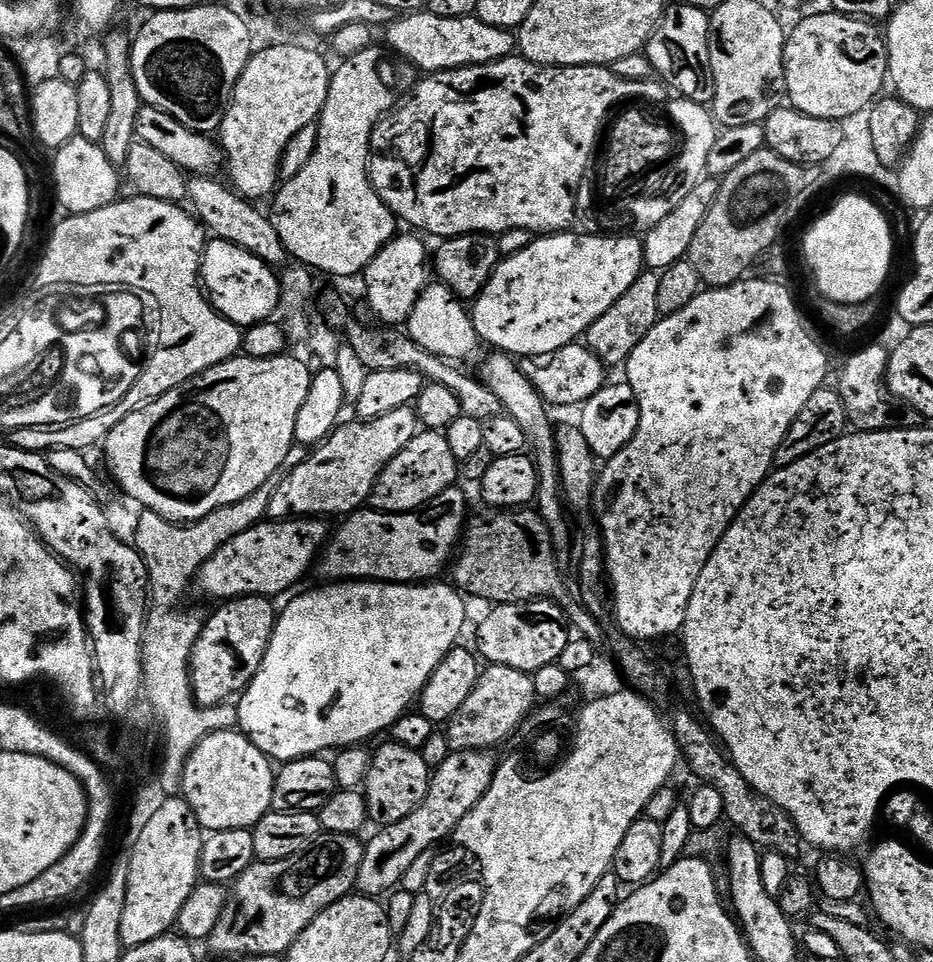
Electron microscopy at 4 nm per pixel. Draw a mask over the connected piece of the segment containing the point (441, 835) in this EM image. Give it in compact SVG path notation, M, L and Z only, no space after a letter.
M491 751L452 752L442 766L431 773L426 798L402 822L385 824L372 841L364 844L364 857L358 867L355 891L361 896L384 898L403 881L406 870L418 854L433 851L444 839L451 837L456 827L478 806L478 802L490 790L490 782L498 767L498 760Z

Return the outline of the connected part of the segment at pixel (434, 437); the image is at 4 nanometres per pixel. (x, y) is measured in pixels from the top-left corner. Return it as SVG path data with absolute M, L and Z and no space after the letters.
M422 430L414 442L406 445L382 470L370 497L370 504L377 512L415 512L433 503L447 488L457 483L458 461L450 454L450 442L443 432Z

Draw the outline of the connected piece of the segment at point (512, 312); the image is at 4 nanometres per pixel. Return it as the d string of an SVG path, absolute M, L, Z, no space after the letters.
M565 230L541 235L520 253L501 259L490 282L486 282L482 294L476 297L470 308L472 325L485 345L493 344L493 349L513 358L551 356L562 350L562 346L577 343L587 333L588 327L598 322L598 318L602 318L602 314L606 314L606 310L610 310L610 306L614 306L614 302L618 302L618 298L622 298L622 294L626 294L645 271L641 237L627 234L575 236L574 233Z

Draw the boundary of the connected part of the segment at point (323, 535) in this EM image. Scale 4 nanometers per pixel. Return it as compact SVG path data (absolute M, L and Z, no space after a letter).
M297 518L294 520L277 520L275 522L261 522L255 524L250 530L230 538L226 546L222 546L210 557L200 568L196 575L194 584L204 596L209 596L215 602L227 602L236 600L240 596L267 596L277 598L283 592L291 593L296 583L307 574L313 571L322 549L327 543L330 530L328 532L323 519L320 518Z

